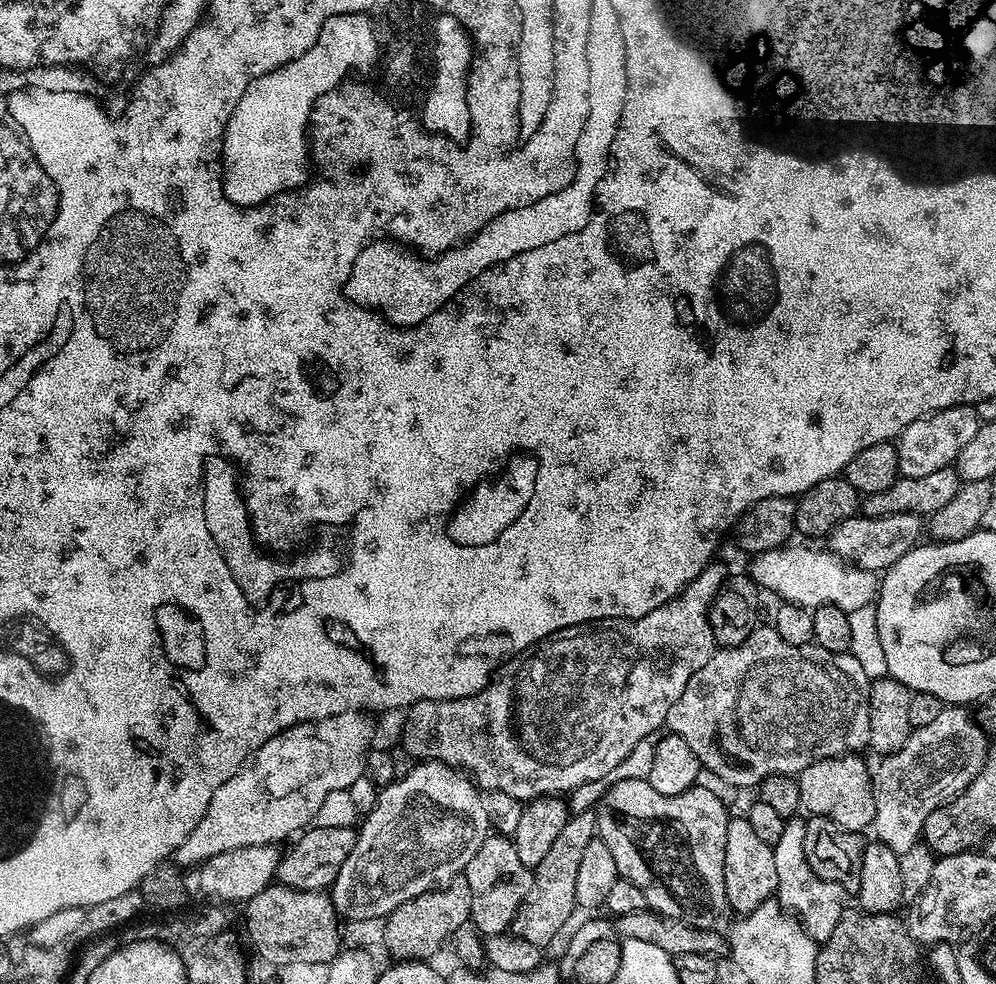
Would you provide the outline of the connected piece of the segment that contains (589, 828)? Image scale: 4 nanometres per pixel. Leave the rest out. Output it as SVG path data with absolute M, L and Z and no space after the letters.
M595 811L573 815L562 827L558 838L554 839L546 858L542 859L533 871L532 892L524 901L518 917L518 934L526 938L526 942L546 946L572 915L576 907L574 889L578 882L578 865L582 862L583 851L596 835Z

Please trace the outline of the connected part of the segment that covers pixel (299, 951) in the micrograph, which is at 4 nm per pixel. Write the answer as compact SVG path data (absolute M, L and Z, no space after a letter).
M271 884L248 900L244 908L244 930L247 930L257 954L277 968L294 962L330 964L341 951L340 918L325 891L298 891L281 884Z

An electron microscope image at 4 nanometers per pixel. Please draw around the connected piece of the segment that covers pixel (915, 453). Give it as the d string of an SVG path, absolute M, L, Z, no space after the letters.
M949 404L942 410L911 420L910 426L902 428L894 440L900 459L900 476L922 478L925 474L934 474L934 470L953 467L958 453L970 442L970 438L974 438L974 434L978 434L980 425L976 409L970 404Z

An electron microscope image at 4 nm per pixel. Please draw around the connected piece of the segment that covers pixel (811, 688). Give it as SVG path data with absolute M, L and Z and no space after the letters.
M757 626L746 642L713 652L710 662L692 675L690 682L686 682L686 690L682 690L682 698L670 706L666 728L671 735L683 738L690 750L698 754L701 765L718 779L736 788L755 789L771 776L796 778L816 760L867 749L869 687L868 675L848 652L822 650L815 642L790 646L790 642L782 642L775 627Z

